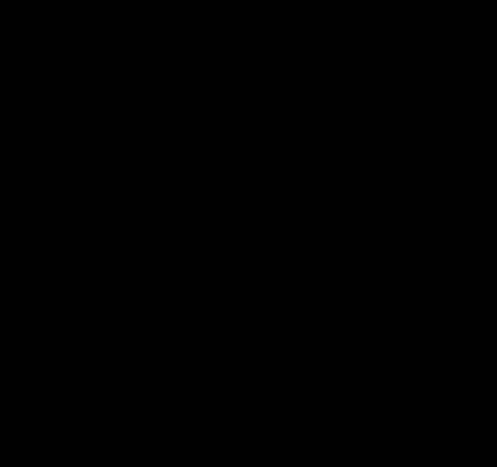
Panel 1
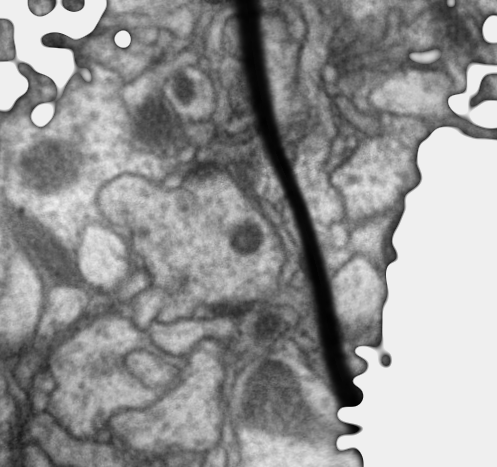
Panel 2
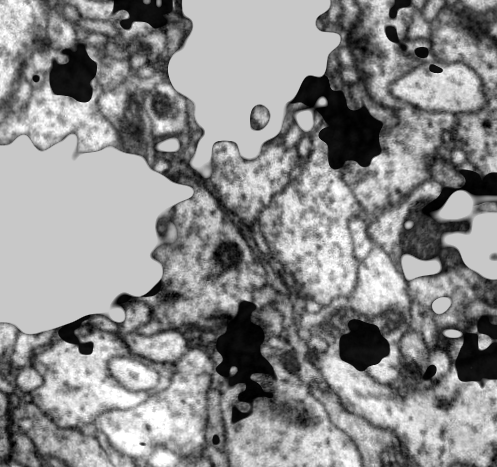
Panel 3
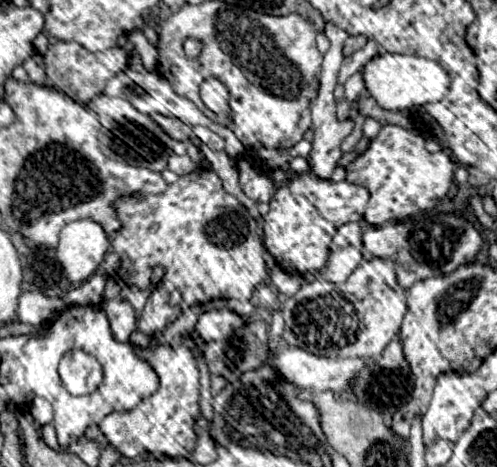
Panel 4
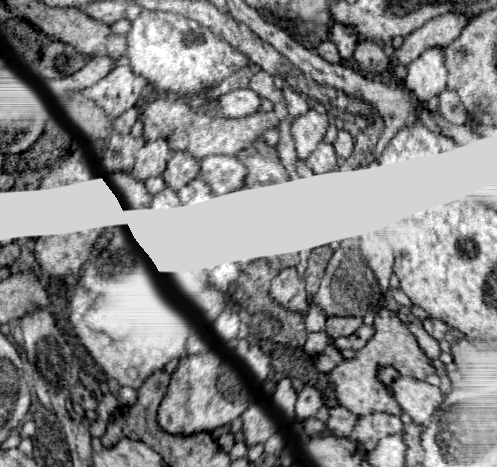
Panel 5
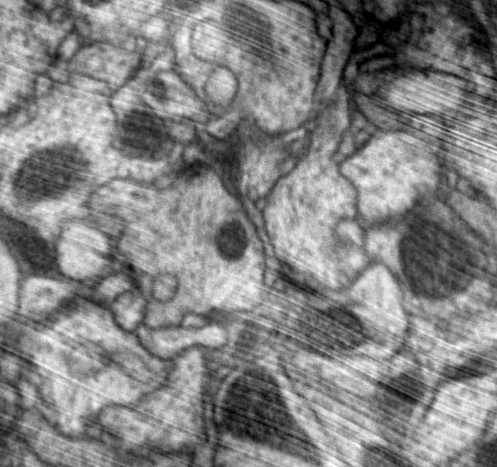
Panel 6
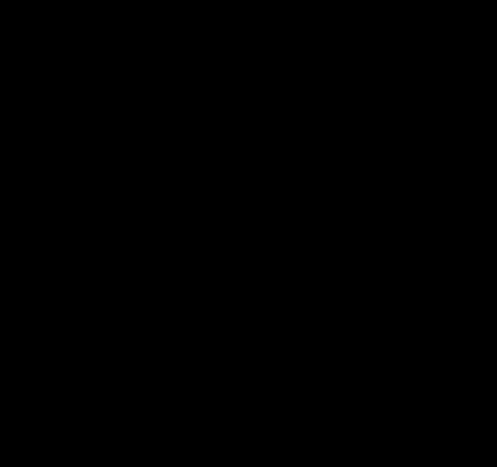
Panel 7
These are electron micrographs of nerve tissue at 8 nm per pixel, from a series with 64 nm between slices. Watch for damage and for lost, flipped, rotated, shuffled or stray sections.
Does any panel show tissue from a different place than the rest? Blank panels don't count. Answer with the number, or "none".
5

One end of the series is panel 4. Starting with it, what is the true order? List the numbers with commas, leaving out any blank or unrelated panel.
4, 6, 2, 3

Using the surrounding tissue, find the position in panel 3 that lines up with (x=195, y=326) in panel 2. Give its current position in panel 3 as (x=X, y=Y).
(x=178, y=338)

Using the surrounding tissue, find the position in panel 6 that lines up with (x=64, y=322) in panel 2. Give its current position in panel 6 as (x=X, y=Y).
(x=43, y=312)

